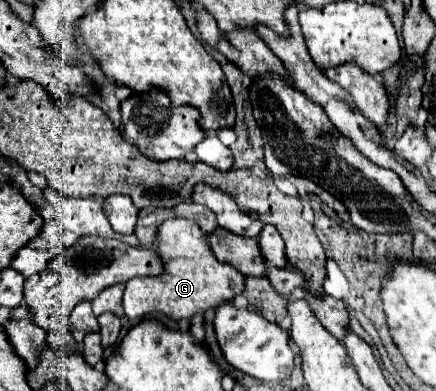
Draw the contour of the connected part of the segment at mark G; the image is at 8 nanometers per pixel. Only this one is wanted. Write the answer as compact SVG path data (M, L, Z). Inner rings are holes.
M176 218L166 220L160 226L156 240L156 252L160 254L166 272L156 278L132 278L126 282L124 290L124 316L126 318L146 318L152 314L164 314L172 320L190 320L198 312L218 308L234 300L246 286L244 276L224 262L218 262L212 254L206 234L192 220Z

